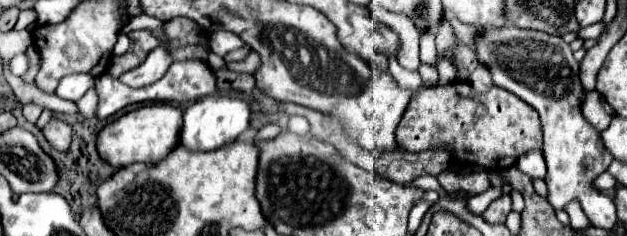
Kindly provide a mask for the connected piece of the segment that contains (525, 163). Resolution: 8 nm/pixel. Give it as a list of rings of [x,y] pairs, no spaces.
[[[527,151],[517,159],[516,167],[533,179],[545,179],[547,175],[547,167],[541,151]]]

